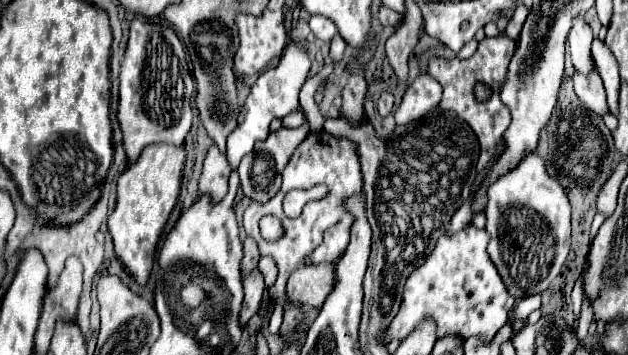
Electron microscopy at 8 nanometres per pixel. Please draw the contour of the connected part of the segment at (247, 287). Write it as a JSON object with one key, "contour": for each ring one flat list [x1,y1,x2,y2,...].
{"contour":[[254,271,248,279,244,279,244,303,240,311,240,325,244,327,252,315,258,313,260,301,264,293,264,277,260,271]]}

